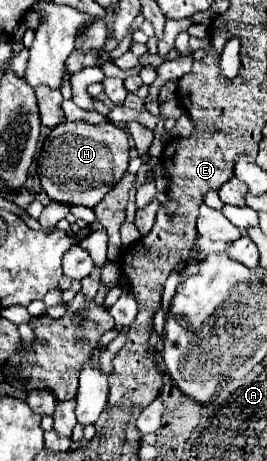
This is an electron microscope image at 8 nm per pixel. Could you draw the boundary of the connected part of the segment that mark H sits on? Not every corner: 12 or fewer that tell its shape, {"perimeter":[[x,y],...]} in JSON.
{"perimeter":[[59,123],[37,171],[59,203],[95,207],[123,177],[129,135]]}

